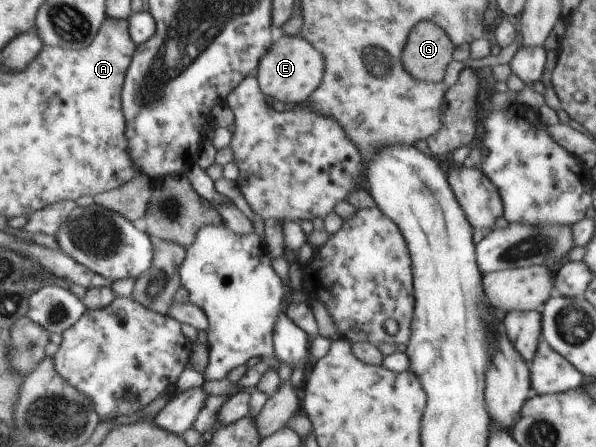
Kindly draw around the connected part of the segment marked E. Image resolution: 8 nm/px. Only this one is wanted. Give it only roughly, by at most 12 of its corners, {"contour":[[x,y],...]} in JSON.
{"contour":[[276,35],[255,74],[266,96],[294,106],[320,86],[323,54]]}

